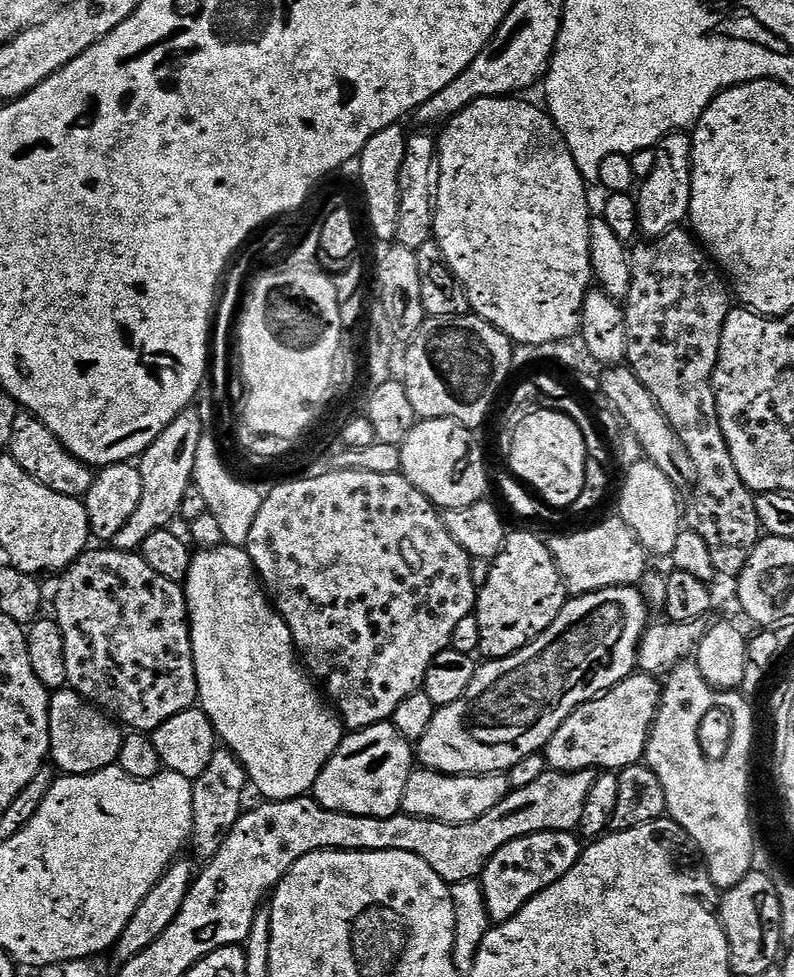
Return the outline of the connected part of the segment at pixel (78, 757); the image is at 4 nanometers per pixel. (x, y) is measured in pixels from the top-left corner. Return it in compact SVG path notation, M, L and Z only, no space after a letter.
M65 686L51 693L48 704L49 757L65 776L85 776L98 769L113 767L121 752L121 727L101 709Z

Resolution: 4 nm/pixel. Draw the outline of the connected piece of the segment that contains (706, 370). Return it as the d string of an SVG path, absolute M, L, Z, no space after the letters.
M677 226L664 236L644 242L648 244L637 243L637 248L631 249L630 294L622 304L626 318L626 364L638 382L650 390L662 414L666 414L666 422L670 422L674 434L678 434L678 442L686 446L690 462L694 462L696 474L691 489L692 497L686 500L682 508L682 520L687 531L698 534L706 542L710 559L721 577L736 578L746 566L754 546L762 538L762 529L756 509L756 496L746 486L746 482L742 482L742 474L734 470L734 458L730 458L726 436L722 434L722 422L718 418L712 385L722 346L722 330L734 307L734 300L725 277L718 271L709 253L697 243L691 231L684 230Z

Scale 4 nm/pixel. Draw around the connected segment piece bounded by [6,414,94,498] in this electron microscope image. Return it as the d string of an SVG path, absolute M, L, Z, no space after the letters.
M16 415L6 452L14 458L14 462L18 462L18 466L22 466L22 470L26 470L26 474L30 474L30 478L42 482L42 486L46 486L52 492L77 498L88 495L94 479L93 469L78 458L74 458L74 454L70 454L70 450L66 450L62 442L58 442L55 434L35 416Z

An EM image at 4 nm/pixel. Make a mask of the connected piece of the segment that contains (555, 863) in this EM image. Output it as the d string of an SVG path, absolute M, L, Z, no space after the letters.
M539 832L506 842L490 862L479 881L484 887L488 919L493 925L504 924L542 890L554 886L578 862L582 844L572 832Z

